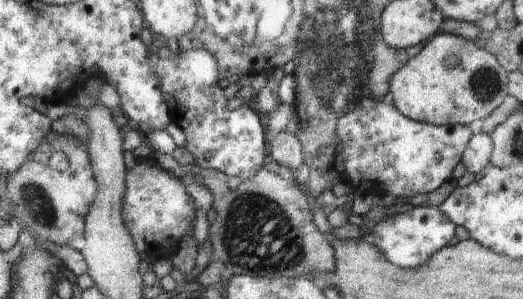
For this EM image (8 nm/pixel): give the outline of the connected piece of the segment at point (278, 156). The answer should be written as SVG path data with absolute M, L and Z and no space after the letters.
M288 130L282 131L277 137L271 140L271 160L286 167L288 171L296 173L298 167L304 163L304 149L297 135L291 134Z

